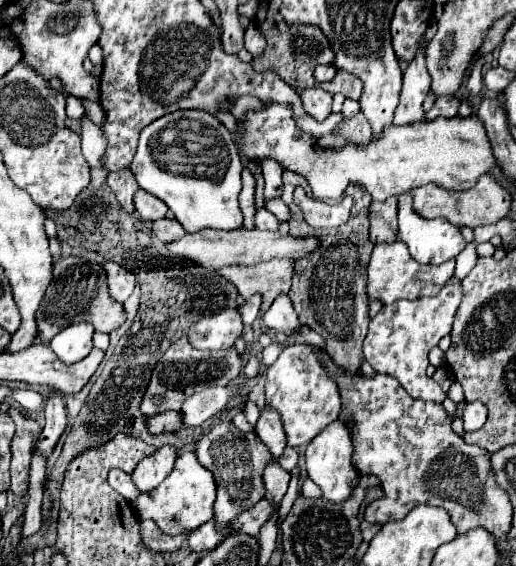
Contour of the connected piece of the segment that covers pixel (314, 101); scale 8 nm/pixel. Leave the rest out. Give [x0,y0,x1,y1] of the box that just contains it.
[299,89,333,121]

